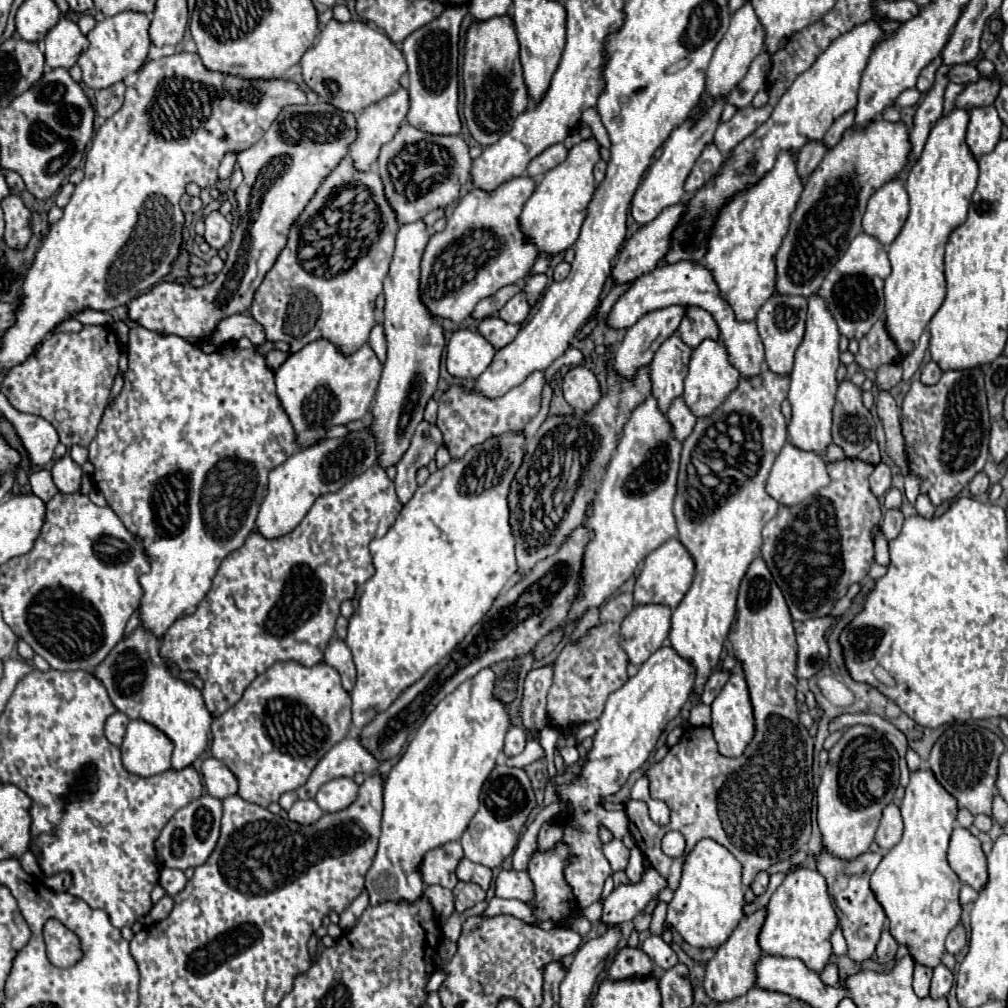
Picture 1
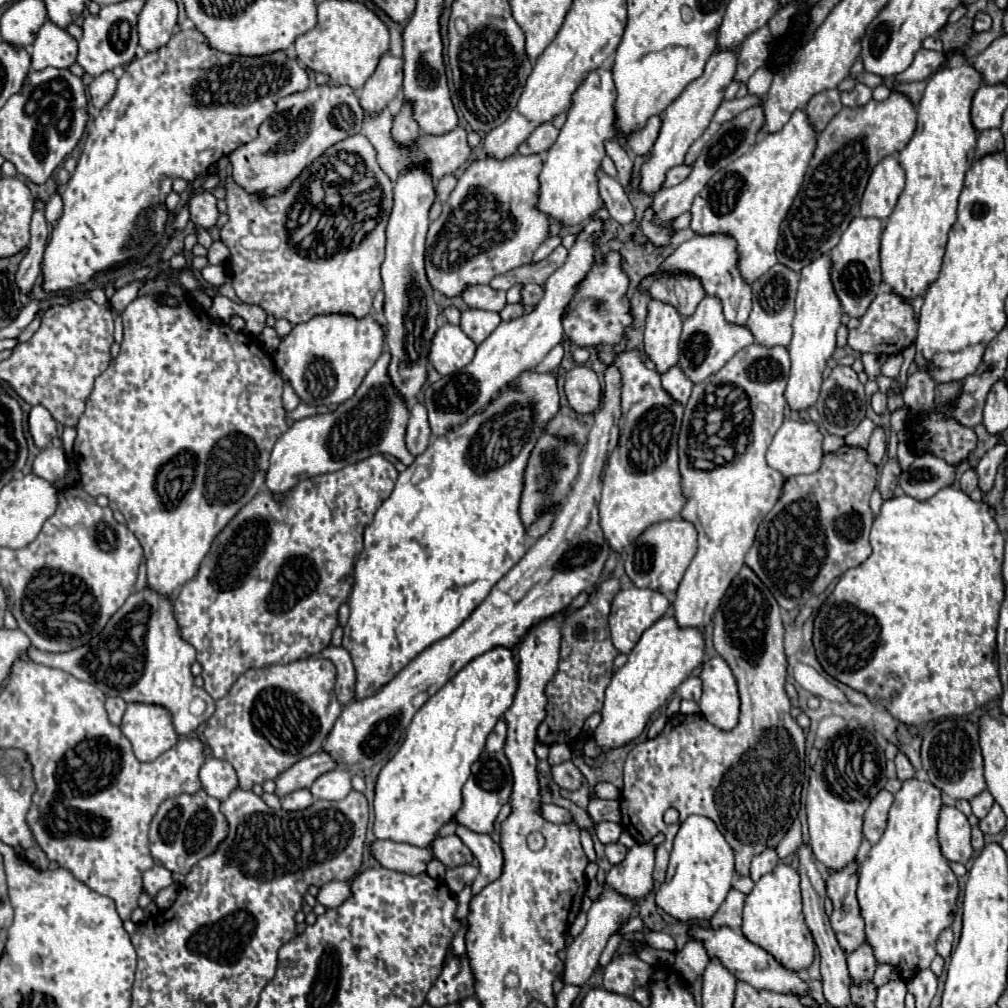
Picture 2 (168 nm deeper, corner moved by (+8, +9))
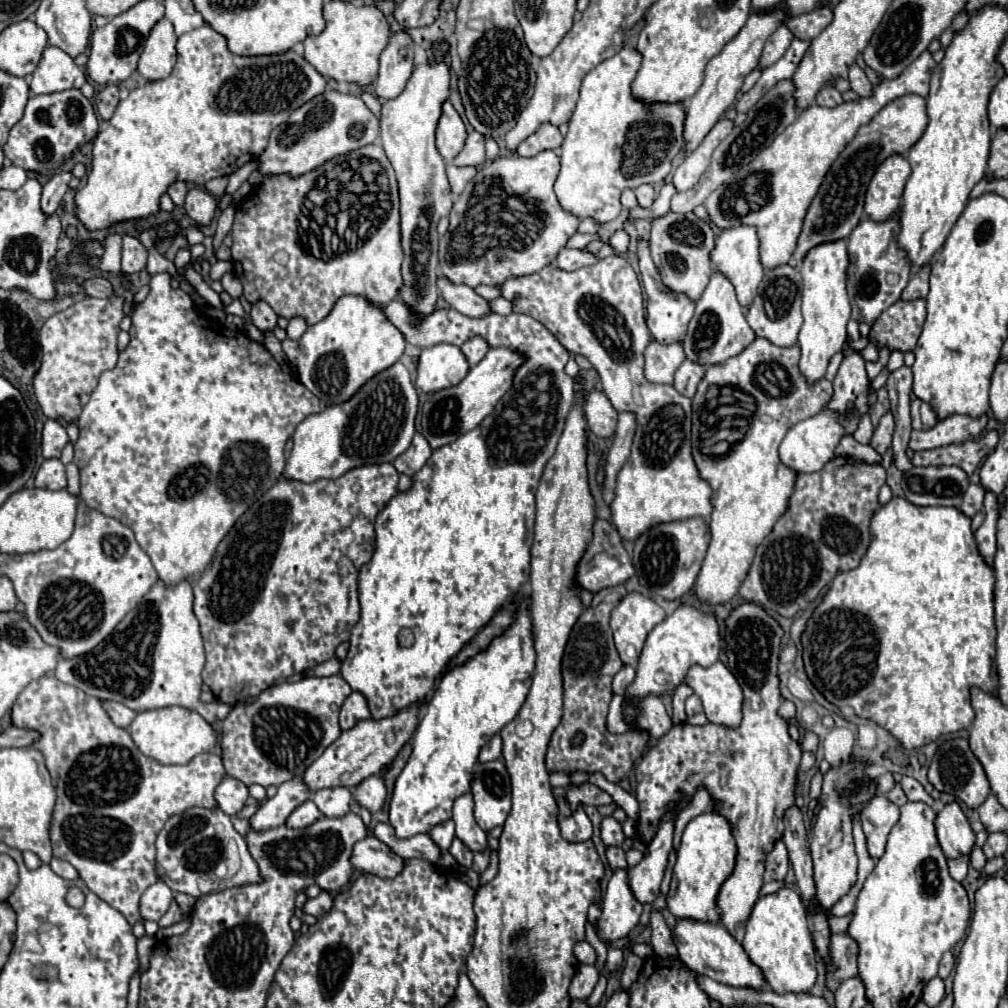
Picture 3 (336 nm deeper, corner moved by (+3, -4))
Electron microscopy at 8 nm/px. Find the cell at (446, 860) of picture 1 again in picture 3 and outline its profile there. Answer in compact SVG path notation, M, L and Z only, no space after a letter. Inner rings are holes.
M367 836L353 848L353 866L379 878L395 878L401 874L405 860L375 836Z

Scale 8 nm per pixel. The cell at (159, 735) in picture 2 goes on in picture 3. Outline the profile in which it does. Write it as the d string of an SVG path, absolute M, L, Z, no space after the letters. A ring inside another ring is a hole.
M179 706L139 712L129 726L129 734L135 746L159 764L187 764L193 756L209 752L217 742L211 724L207 724L199 714L193 714L191 710L181 710Z

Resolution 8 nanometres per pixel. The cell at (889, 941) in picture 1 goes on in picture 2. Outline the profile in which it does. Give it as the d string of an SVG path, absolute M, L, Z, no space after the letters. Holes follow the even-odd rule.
M868 943L860 945L852 955L848 955L848 971L850 971L852 983L856 987L860 987L862 983L872 979L872 975L876 971L876 959L874 959Z

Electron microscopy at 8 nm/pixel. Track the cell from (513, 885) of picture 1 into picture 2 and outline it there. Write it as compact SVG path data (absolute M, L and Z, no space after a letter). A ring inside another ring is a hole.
M458 825L456 835L464 841L464 845L472 851L472 855L480 863L480 873L472 885L472 893L476 895L484 885L496 881L502 873L502 849L498 843L490 839L486 833L472 833L468 827Z

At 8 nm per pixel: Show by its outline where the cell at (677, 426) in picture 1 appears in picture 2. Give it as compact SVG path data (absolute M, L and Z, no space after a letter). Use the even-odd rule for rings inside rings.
M674 365L672 369L664 371L662 373L662 387L676 399L680 401L682 405L686 405L688 397L690 397L690 391L692 391L692 381L688 381L688 377L684 377L680 365Z

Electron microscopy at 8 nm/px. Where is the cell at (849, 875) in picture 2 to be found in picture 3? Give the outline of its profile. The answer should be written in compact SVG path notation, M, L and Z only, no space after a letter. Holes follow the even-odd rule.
M833 934L831 936L831 958L837 970L827 976L827 986L837 990L837 986L851 976L857 976L857 956L859 944L849 934Z

